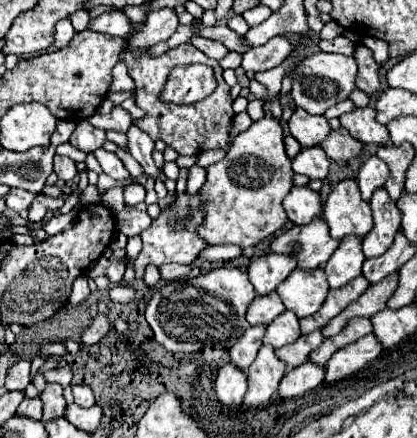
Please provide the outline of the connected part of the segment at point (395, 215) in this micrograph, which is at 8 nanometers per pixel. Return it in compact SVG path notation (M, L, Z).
M377 189L369 205L373 209L375 229L363 239L363 255L367 259L385 253L395 241L395 235L401 231L401 211L385 189Z

